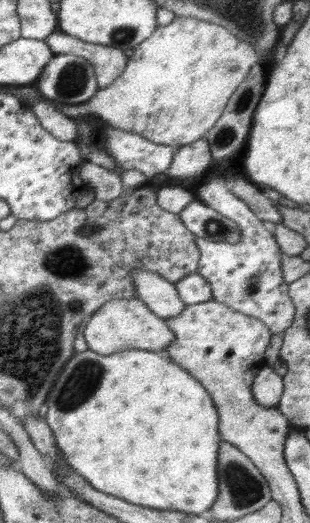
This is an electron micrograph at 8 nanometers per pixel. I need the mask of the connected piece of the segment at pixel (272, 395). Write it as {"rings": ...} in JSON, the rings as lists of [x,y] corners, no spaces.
{"rings":[[[265,365],[255,375],[251,393],[259,405],[275,408],[283,395],[283,378],[275,372],[273,366]]]}

